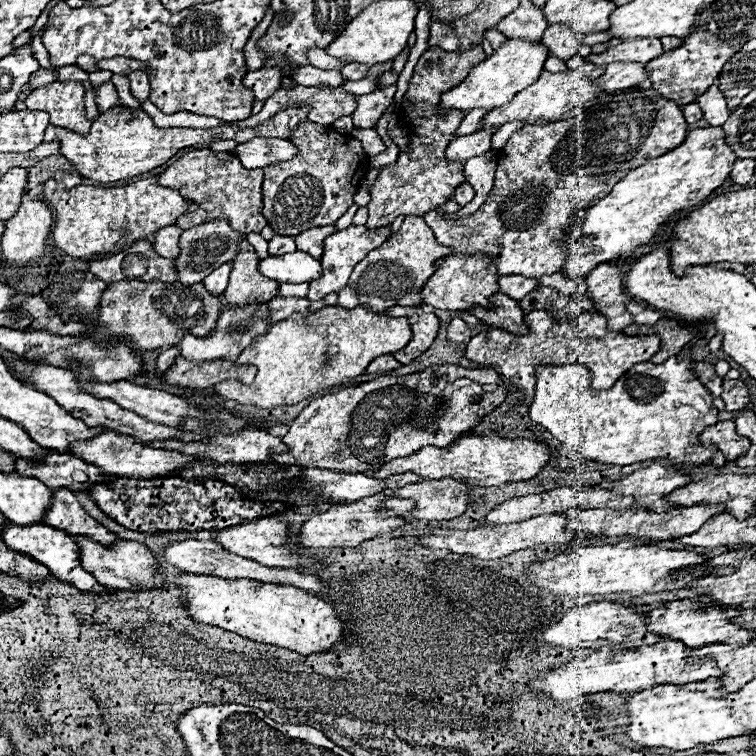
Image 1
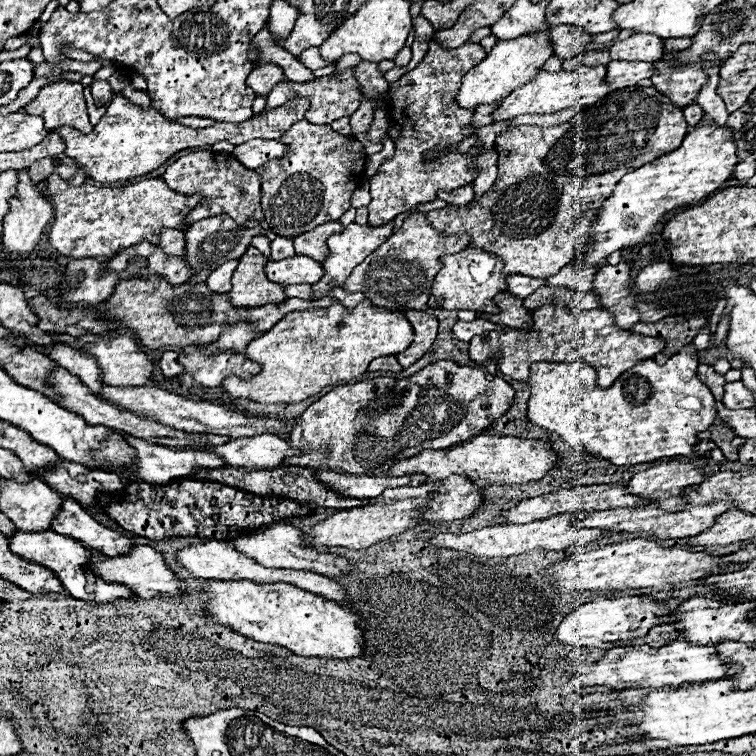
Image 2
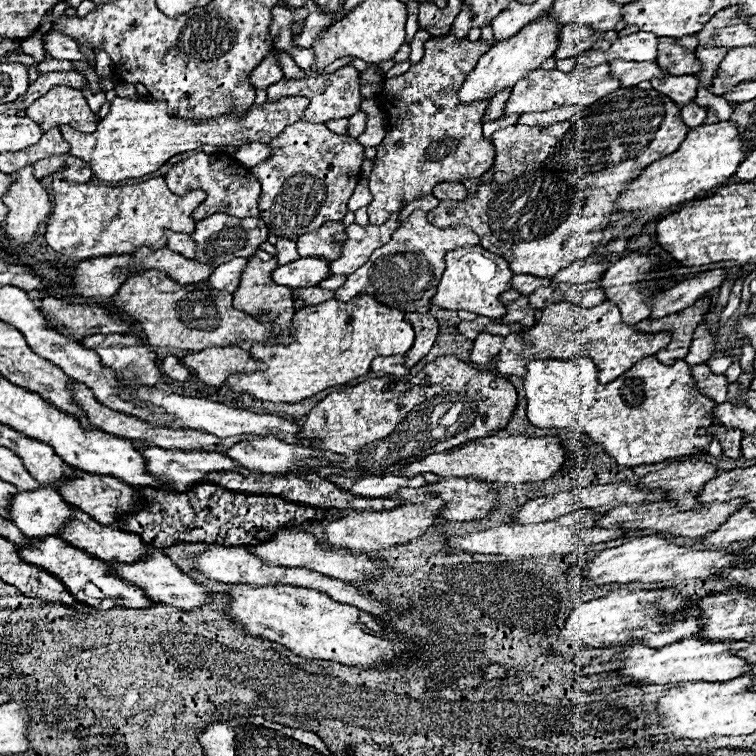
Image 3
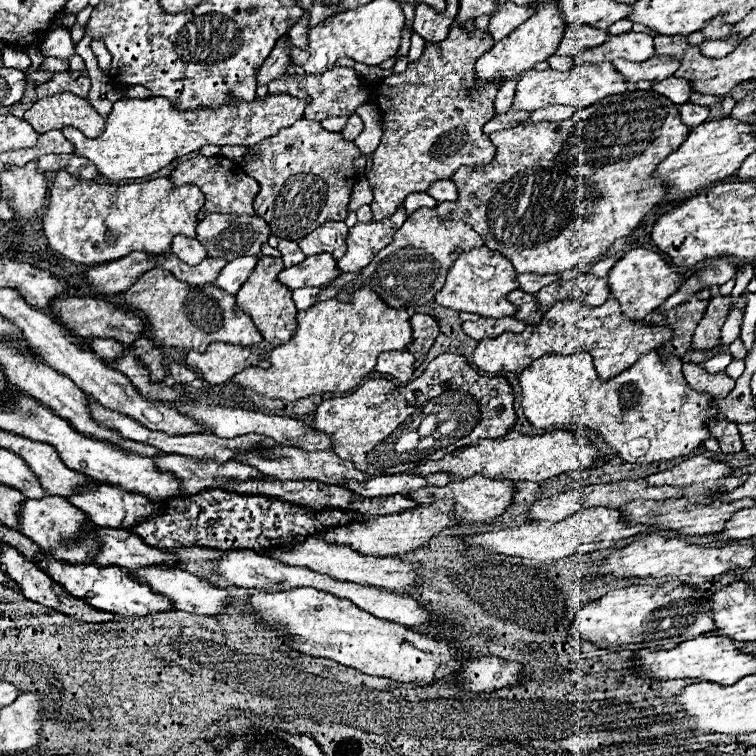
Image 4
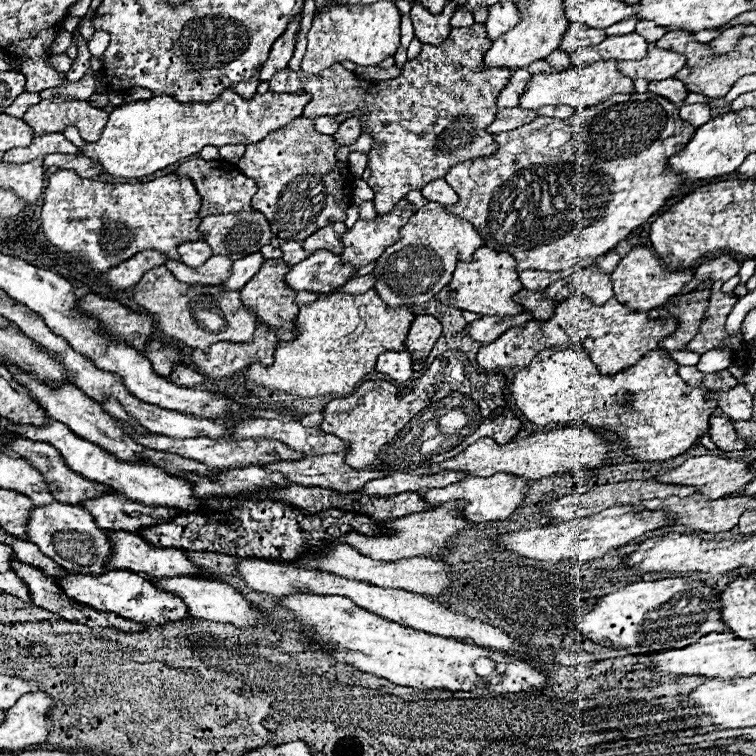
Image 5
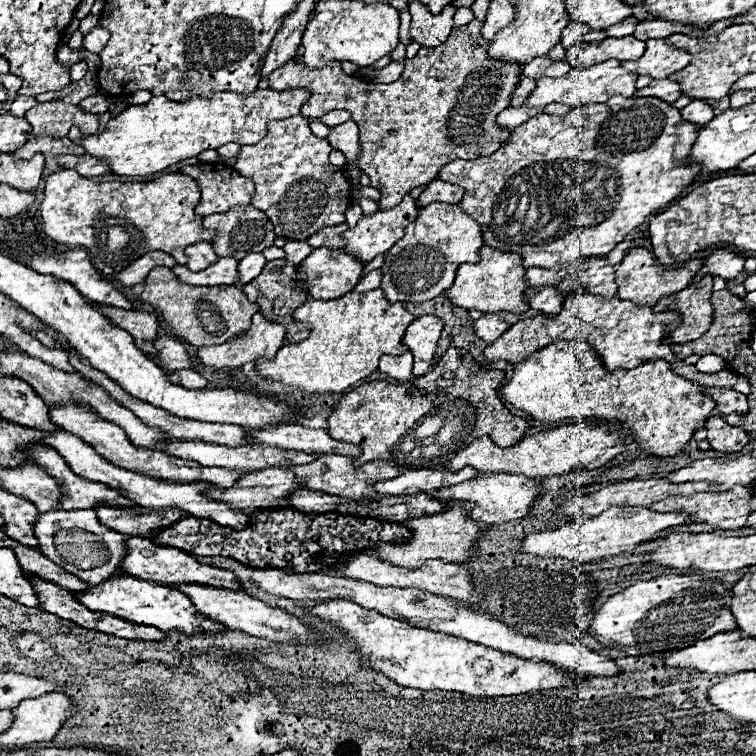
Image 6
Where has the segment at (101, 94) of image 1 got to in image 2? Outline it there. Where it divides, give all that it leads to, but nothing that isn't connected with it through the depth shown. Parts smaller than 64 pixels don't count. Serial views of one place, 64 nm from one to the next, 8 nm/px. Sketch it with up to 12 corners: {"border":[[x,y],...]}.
{"border":[[92,80],[92,96],[104,98],[104,106],[112,100],[108,82]]}

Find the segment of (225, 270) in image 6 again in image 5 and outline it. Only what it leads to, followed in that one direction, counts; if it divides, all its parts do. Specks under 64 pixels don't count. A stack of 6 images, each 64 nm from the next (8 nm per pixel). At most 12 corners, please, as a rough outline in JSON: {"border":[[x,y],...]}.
{"border":[[212,256],[200,268],[170,260],[180,282],[218,286],[230,278],[232,260]]}

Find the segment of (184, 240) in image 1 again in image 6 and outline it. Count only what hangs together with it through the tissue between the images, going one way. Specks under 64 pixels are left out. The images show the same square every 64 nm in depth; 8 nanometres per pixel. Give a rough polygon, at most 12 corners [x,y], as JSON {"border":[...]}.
{"border":[[252,206],[204,218],[218,256],[242,260],[270,248],[270,218]]}

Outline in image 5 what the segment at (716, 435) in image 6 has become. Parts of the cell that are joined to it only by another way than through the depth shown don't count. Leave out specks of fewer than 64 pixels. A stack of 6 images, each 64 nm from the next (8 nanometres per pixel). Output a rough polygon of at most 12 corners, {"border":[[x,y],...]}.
{"border":[[720,416],[710,418],[708,436],[718,450],[744,450],[732,422]]}

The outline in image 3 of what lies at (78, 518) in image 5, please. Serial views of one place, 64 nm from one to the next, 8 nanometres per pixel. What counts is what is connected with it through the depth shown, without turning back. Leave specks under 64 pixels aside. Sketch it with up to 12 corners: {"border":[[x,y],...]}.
{"border":[[54,488],[18,492],[10,516],[26,538],[60,536],[74,516]]}

